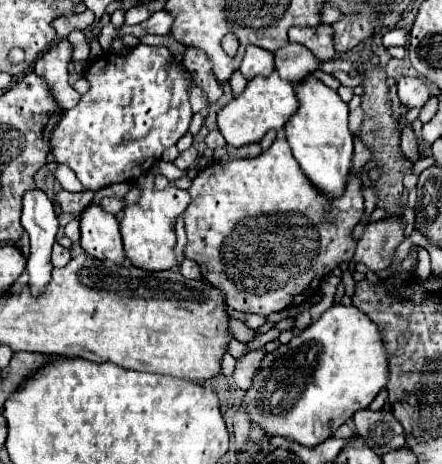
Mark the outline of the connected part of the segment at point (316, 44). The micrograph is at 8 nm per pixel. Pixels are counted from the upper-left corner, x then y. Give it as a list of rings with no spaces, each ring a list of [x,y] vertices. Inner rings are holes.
[[[317,25],[317,27],[291,27],[289,41],[301,43],[311,49],[311,53],[321,59],[329,61],[335,55],[333,49],[333,27],[331,25]]]

